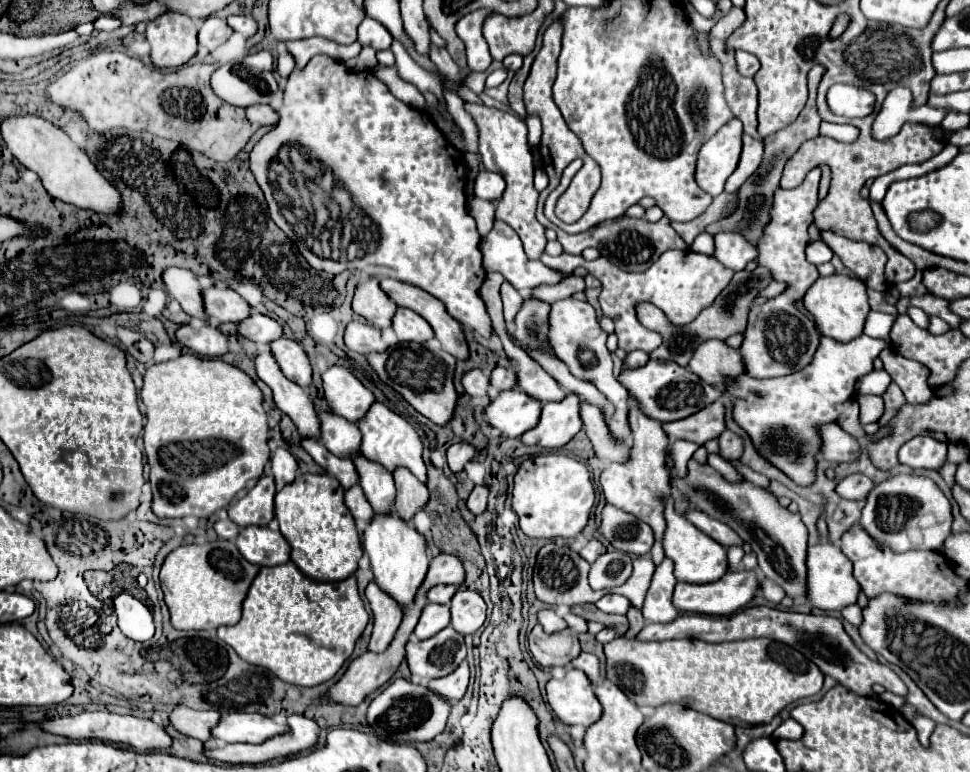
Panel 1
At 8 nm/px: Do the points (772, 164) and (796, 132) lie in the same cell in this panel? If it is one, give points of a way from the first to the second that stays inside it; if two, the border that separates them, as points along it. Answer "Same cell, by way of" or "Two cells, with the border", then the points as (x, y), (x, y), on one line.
Same cell, by way of (778, 146)

